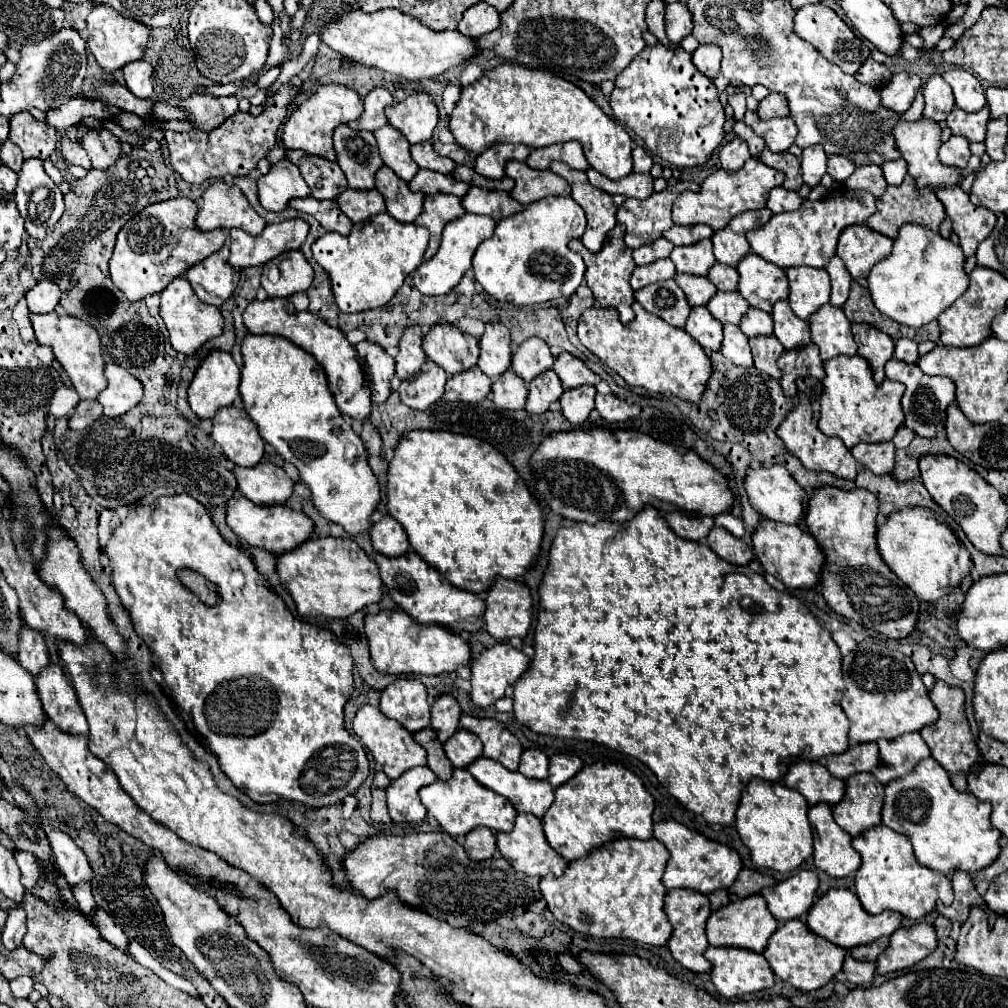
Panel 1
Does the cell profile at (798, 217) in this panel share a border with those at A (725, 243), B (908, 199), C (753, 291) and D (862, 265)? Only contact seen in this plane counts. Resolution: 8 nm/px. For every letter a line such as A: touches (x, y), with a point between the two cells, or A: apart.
A: touches (755, 229)
B: touches (874, 212)
C: touches (767, 261)
D: touches (842, 230)

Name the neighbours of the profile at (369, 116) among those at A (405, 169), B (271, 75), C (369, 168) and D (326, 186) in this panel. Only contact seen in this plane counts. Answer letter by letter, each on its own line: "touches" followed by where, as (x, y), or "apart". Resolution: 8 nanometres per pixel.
A: touches (380, 127)
B: apart
C: touches (359, 129)
D: apart

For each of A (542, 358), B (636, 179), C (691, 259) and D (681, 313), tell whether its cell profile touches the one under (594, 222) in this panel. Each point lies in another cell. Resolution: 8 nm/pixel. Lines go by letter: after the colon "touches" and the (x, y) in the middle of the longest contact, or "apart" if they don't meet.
A: apart
B: touches (594, 185)
C: apart
D: apart

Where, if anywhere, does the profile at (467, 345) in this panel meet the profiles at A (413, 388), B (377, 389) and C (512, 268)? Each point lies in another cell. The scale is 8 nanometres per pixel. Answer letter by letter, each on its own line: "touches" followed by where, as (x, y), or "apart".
A: touches (439, 365)
B: apart
C: apart

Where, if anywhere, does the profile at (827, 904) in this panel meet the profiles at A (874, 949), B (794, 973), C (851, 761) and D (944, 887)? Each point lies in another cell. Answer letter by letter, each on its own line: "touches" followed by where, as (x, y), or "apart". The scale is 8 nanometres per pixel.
A: touches (868, 943)
B: touches (823, 937)
C: apart
D: touches (873, 913)

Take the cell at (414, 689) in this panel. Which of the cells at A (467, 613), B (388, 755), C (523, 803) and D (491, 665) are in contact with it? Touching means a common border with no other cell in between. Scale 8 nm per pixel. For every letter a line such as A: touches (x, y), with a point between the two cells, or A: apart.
A: apart
B: touches (395, 720)
C: apart
D: apart

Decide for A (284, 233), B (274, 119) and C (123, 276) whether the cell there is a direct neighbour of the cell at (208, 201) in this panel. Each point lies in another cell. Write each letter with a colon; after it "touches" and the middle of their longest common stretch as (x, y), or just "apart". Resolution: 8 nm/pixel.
A: touches (247, 231)
B: touches (214, 180)
C: touches (205, 230)

